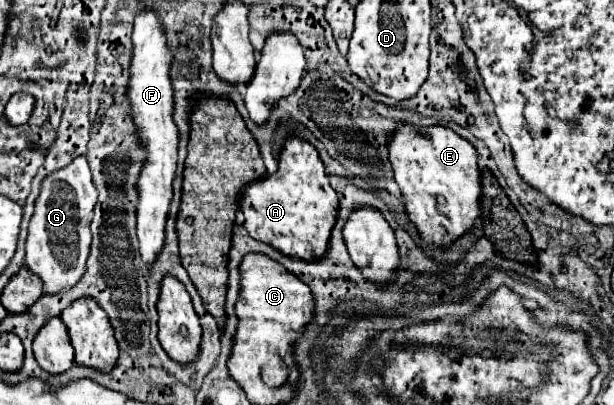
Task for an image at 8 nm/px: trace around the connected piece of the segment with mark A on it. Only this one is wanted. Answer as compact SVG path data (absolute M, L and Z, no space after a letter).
M289 138L281 152L277 174L271 178L267 176L261 182L251 182L245 188L245 194L241 196L241 212L245 216L243 226L251 238L269 244L283 256L313 262L327 254L339 202L335 190L329 186L317 150L301 138Z

